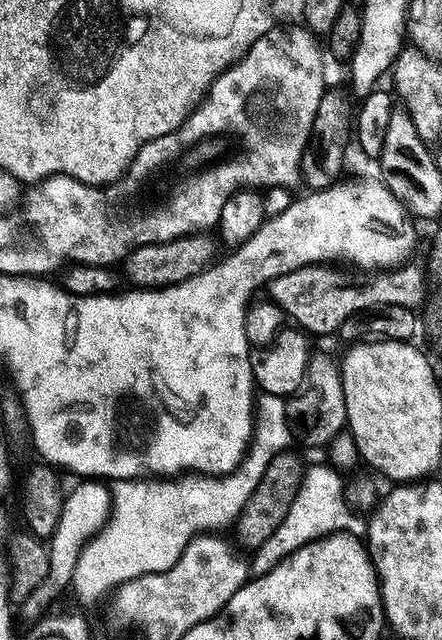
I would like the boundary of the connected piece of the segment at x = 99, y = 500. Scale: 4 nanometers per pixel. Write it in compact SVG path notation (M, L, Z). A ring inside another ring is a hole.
M96 478L85 479L72 493L69 491L65 495L62 514L58 518L58 526L47 545L48 577L42 582L42 586L38 586L38 590L34 590L34 594L30 594L30 598L26 598L26 602L22 605L22 612L26 619L32 620L31 622L39 621L49 611L47 608L64 591L66 593L69 591L74 566L78 562L81 550L93 536L104 529L104 523L107 522L108 516L113 510L114 505L109 485Z

